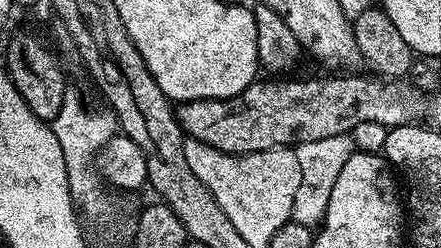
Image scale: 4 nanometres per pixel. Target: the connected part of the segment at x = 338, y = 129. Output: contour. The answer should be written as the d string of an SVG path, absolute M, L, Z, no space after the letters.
M350 76L313 78L310 82L261 81L253 81L243 94L233 98L200 98L180 103L175 110L178 125L188 137L215 148L221 154L250 154L274 150L276 146L296 148L302 142L323 140L326 136L352 135L357 124L381 118L381 86L355 82Z

